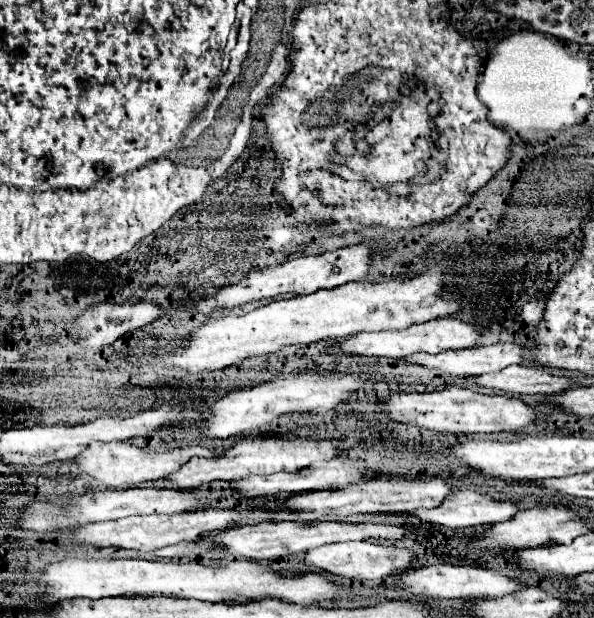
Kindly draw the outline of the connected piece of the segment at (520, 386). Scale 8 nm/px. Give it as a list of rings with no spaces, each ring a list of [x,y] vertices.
[[[511,365],[505,367],[503,371],[497,373],[485,373],[485,375],[475,375],[473,381],[479,387],[487,389],[499,389],[507,393],[517,393],[517,395],[529,395],[529,393],[541,393],[541,395],[551,395],[569,389],[569,379],[565,377],[555,377],[549,373],[545,367],[535,367],[535,365]]]

